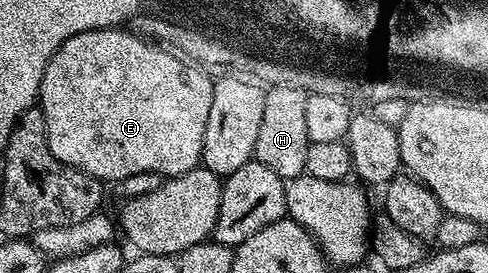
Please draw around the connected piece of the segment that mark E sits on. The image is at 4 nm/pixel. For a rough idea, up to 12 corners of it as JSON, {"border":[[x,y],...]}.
{"border":[[121,26],[38,90],[48,149],[92,178],[202,162],[214,79]]}

